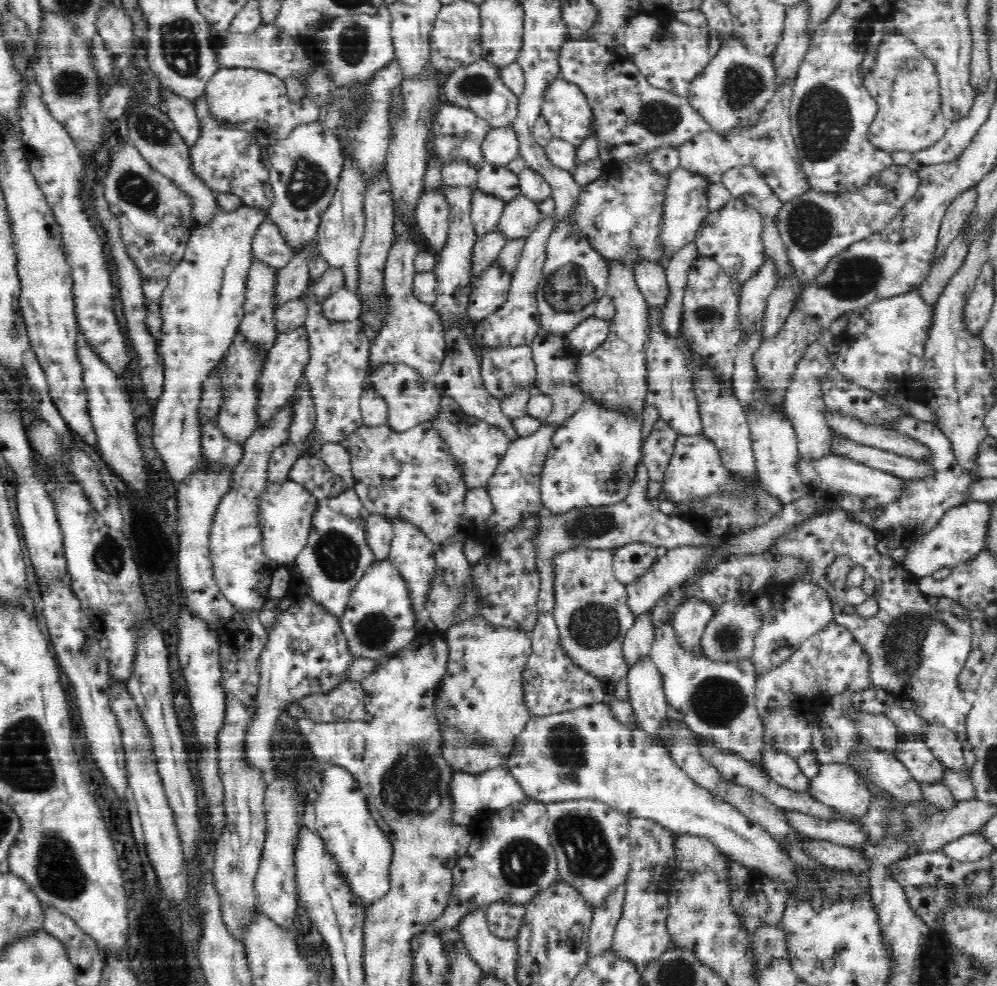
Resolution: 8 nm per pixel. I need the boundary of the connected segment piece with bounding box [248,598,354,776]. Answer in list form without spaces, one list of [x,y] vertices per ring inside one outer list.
[[[287,598],[278,612],[278,626],[274,625],[268,633],[268,643],[260,656],[260,692],[258,692],[258,718],[254,720],[248,736],[248,759],[250,763],[264,769],[269,776],[272,773],[271,737],[275,733],[278,715],[287,704],[296,702],[304,695],[327,693],[340,684],[341,674],[351,663],[347,644],[339,621],[328,616],[309,598],[294,601]]]

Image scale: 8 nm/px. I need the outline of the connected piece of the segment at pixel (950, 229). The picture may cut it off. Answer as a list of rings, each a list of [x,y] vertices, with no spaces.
[[[976,186],[960,193],[948,207],[942,228],[940,228],[940,240],[937,256],[944,254],[944,249],[958,236],[958,231],[965,225],[965,220],[972,212],[978,198],[979,190]]]

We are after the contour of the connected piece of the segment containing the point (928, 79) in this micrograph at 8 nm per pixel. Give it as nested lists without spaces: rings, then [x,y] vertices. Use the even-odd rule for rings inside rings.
[[[898,33],[885,36],[878,54],[875,74],[864,81],[879,105],[879,114],[869,130],[870,142],[890,152],[916,152],[935,145],[946,134],[949,125],[941,113],[939,82],[934,65]]]

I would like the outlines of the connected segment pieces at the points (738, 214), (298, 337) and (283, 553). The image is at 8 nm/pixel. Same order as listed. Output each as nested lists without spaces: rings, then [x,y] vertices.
[[[734,199],[715,216],[708,216],[698,229],[695,241],[701,257],[714,258],[724,272],[741,285],[758,276],[767,264],[761,214],[742,200]]]
[[[305,324],[276,335],[275,343],[269,350],[267,365],[264,366],[263,381],[260,382],[260,386],[263,387],[260,390],[260,425],[267,421],[270,415],[289,399],[290,395],[294,394],[298,382],[304,377],[304,371],[309,362],[309,338]]]
[[[287,479],[282,482],[267,481],[257,496],[257,522],[261,526],[262,550],[273,568],[284,568],[300,554],[307,545],[313,530],[315,515],[321,501],[302,484]]]

